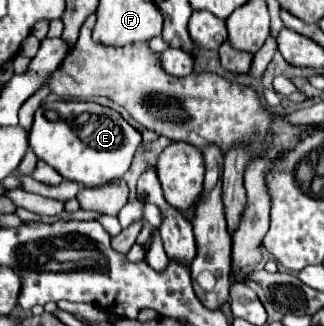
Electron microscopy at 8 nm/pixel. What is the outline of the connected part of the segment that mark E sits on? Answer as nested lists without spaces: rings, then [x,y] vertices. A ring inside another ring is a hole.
[[[46,101],[34,115],[28,143],[36,157],[54,167],[62,177],[84,187],[100,187],[128,171],[142,137],[114,109],[82,101]],[[48,111],[58,115],[56,121],[46,117]]]

